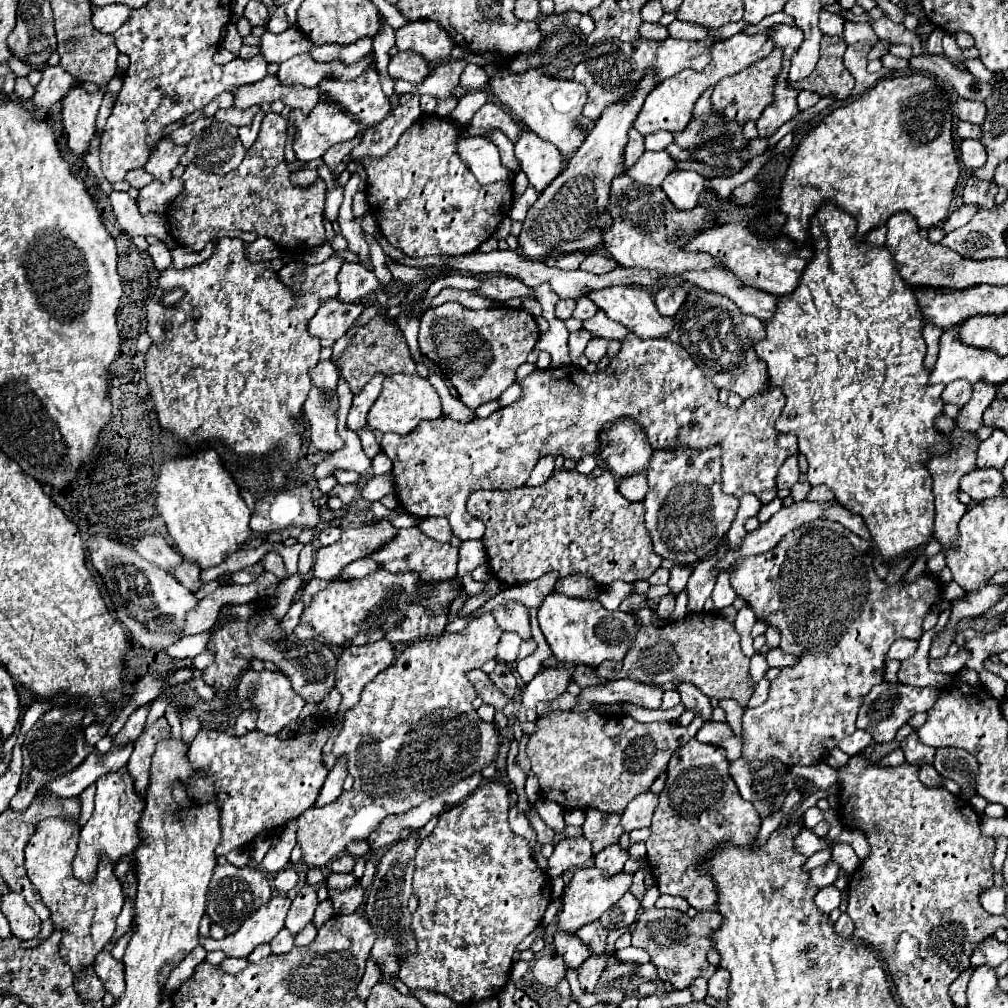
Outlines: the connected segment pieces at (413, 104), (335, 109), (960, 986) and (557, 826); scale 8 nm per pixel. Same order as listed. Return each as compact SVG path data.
M412 95L410 101L392 109L384 121L380 121L378 125L366 127L366 131L362 135L362 143L352 151L354 161L358 161L358 157L382 157L384 153L388 153L398 143L400 135L420 115L422 115L422 111L420 111L420 103L418 103L418 95Z
M320 101L310 113L294 111L294 115L296 115L294 151L300 161L320 159L332 145L336 145L338 141L348 141L356 137L356 133L360 131L360 123L348 111L344 111L338 103L332 103L332 101Z
M972 967L964 969L964 971L954 979L954 983L950 985L950 995L952 995L952 1001L956 1001L956 1007L964 1007L964 1003L966 1003L966 987L968 987L970 975L972 975Z
M538 799L534 803L534 809L538 811L538 815L546 821L548 827L552 827L556 833L562 833L566 823L564 823L564 809L552 801L544 801L544 799Z

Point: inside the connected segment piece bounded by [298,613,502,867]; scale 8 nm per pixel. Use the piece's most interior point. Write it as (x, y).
(414, 732)

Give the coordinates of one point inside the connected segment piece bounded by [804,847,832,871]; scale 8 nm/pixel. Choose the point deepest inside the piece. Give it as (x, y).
(819, 858)

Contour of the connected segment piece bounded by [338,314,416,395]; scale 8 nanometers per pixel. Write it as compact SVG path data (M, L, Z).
M378 314L354 333L348 347L338 357L338 371L340 371L340 377L350 385L350 391L358 395L376 373L416 375L416 363L404 341L404 333L397 326L388 323L383 315Z

